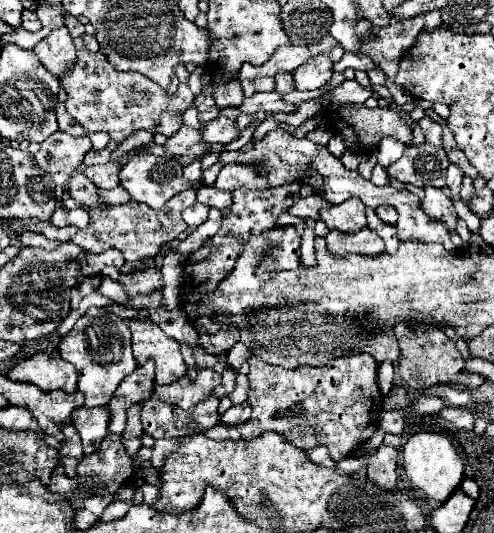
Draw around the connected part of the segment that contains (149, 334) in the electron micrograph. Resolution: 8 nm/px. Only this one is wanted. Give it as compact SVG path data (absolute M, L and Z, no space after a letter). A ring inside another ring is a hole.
M132 319L132 351L138 365L148 359L156 361L156 385L168 385L180 379L186 373L186 363L180 355L180 345L172 337L168 337L154 321Z

